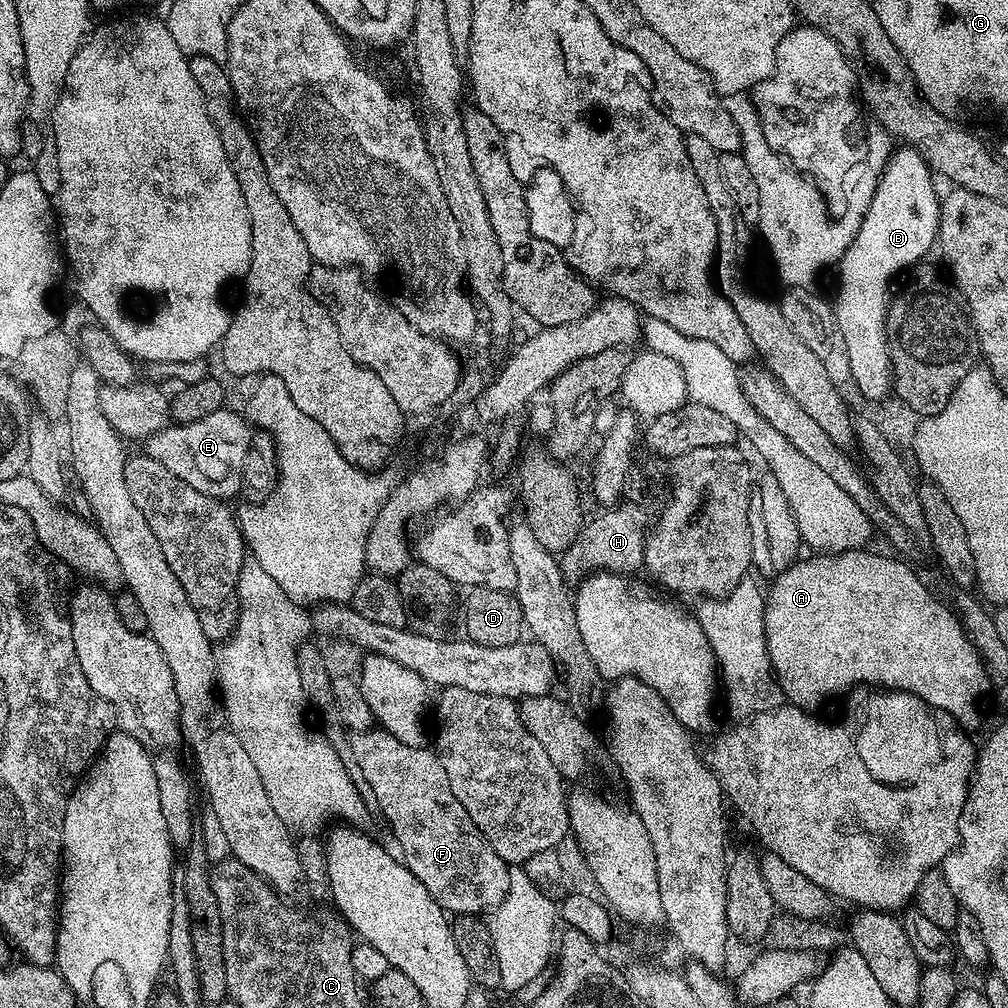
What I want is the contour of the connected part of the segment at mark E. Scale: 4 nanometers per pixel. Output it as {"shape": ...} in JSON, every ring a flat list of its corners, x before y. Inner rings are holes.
{"shape":[[225,406,206,414,206,418,198,418,198,422,169,423,150,438,150,455,156,462,162,462,170,474,182,478,186,486,194,486,194,490,217,500,232,502,235,496,241,496,241,501,259,502,266,499,274,487,276,445,269,432,263,432,230,408]]}

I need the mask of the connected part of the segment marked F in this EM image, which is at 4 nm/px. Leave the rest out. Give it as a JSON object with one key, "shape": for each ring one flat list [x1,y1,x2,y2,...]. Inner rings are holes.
{"shape":[[379,726,366,732,348,732,348,741,354,762,358,762,358,770,362,770,362,778,370,782,371,799,376,799,385,822,392,827,392,836,400,847,403,864,414,878,418,878,418,882,422,882,422,886,426,886,426,890,430,890,430,898,434,898,434,902,438,902,448,914,484,914,499,906,510,890,510,865,494,854,490,842,486,842,478,826,474,826,462,802,454,798,446,770,442,770,442,762,435,751,428,746,406,746,406,742,398,742,394,734]]}

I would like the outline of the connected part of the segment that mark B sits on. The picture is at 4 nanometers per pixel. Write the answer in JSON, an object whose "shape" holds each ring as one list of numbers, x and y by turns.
{"shape":[[907,146,897,147,888,158,870,202,863,209,860,225,850,246,844,251,843,258,838,261,840,281,836,284,836,300,834,299,836,331,842,344,844,340,843,359,849,360,852,368,856,368,856,380,860,380,860,388,864,388,864,392,878,394,884,392,884,388,888,388,888,364,892,361,888,354,888,335,884,329,890,303,888,283,903,268,908,270,919,265,923,261,920,259,931,248,933,251,940,234,941,197,938,192,936,196,932,180,934,181,934,173,922,158,922,154]]}

